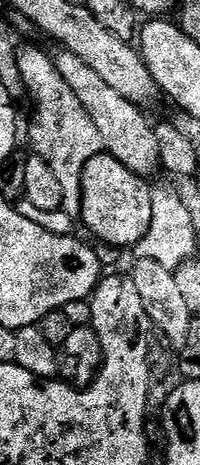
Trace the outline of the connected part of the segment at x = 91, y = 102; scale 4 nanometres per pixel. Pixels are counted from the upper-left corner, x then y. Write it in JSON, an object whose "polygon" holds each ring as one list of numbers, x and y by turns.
{"polygon":[[63,50,57,53,54,63,58,74,62,74,66,86,74,90,78,102,82,102,86,114,90,114,90,122,98,126,103,151,114,157,120,163,120,167,130,169,141,178,148,178,152,171,157,171,160,168,158,144,153,125,148,125,147,118,140,113,143,111,126,98,122,98,122,94,118,94,118,90,113,90,99,74,94,74,94,70,90,70,90,66,82,62,82,58]]}

